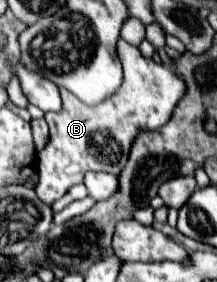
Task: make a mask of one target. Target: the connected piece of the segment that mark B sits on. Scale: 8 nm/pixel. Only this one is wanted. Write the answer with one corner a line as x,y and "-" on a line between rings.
122,38
118,40
118,56
124,68
124,82
118,88
116,96
110,96
104,104
86,106
80,104
70,92
62,92
62,112
48,112
46,122
50,126
50,140
38,154
38,174
40,182
36,194
52,204
68,188
80,184
88,170
92,172
110,172
120,174
126,166
132,142
136,136
146,130
156,130
164,126
176,104
186,94
186,84
166,66
156,64
140,54
140,50

